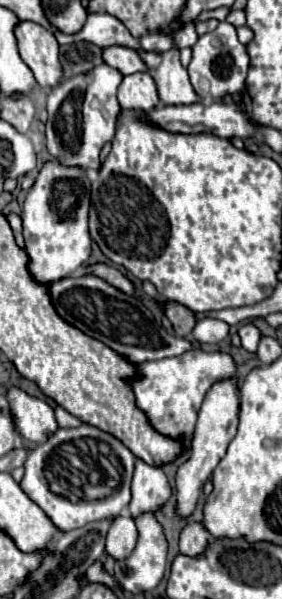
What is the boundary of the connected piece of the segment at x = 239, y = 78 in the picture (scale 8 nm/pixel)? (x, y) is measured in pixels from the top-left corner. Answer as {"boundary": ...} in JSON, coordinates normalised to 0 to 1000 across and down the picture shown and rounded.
{"boundary":[[[784,37],[755,53],[706,60],[699,73],[684,77],[684,97],[670,107],[670,130],[706,164],[720,167],[819,167],[855,184],[876,187],[862,174],[869,157],[869,127],[883,114],[883,93],[869,77],[840,67],[833,43],[812,37]]]}

